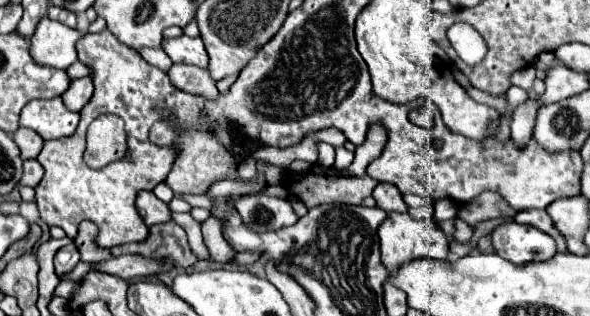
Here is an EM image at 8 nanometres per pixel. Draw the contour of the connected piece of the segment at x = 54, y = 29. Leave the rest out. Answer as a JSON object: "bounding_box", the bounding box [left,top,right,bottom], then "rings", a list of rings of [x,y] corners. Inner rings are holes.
{"bounding_box":[31,16,83,70],"rings":[[[45,16],[31,36],[31,56],[37,64],[65,70],[73,62],[77,62],[75,44],[79,36],[83,36],[81,30],[69,28]]]}

